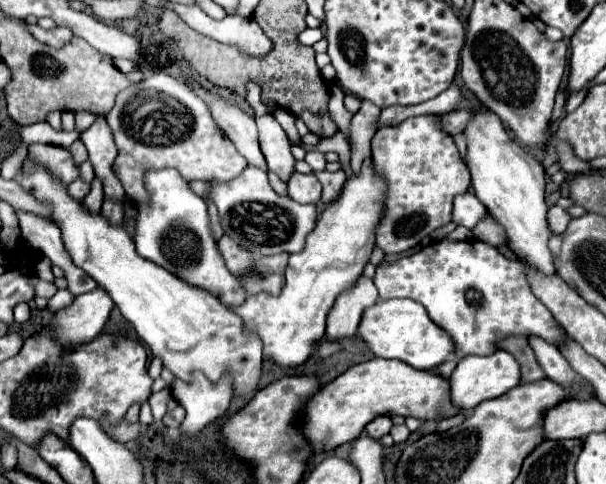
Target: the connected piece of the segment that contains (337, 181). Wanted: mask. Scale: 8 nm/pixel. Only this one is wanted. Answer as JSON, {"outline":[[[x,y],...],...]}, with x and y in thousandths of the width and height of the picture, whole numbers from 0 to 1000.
{"outline":[[[530,353],[530,357],[520,357],[523,370],[530,374],[533,382],[533,399],[530,399],[530,419],[543,424],[550,419],[559,403],[563,403],[563,390],[569,382],[569,357],[566,353],[556,353],[556,357],[543,357],[543,353]]]}

